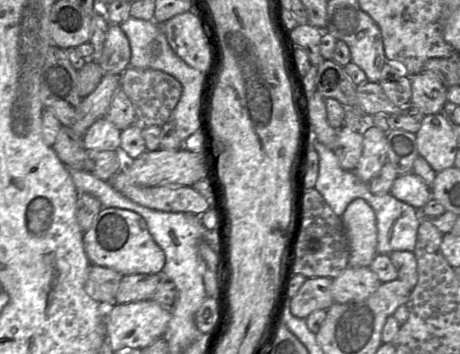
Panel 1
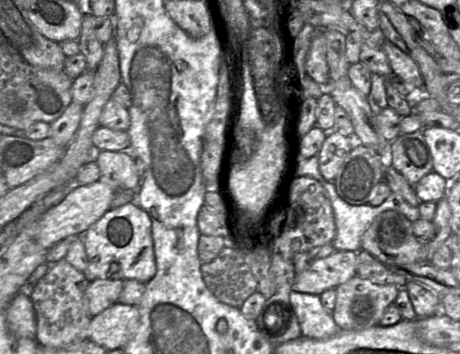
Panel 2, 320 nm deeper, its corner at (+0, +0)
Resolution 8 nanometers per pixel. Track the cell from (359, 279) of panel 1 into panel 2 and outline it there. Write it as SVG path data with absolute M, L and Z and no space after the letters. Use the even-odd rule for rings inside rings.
M342 250L335 251L326 258L312 260L307 270L295 276L292 290L312 295L321 295L328 289L337 288L357 275L357 256L358 252Z

